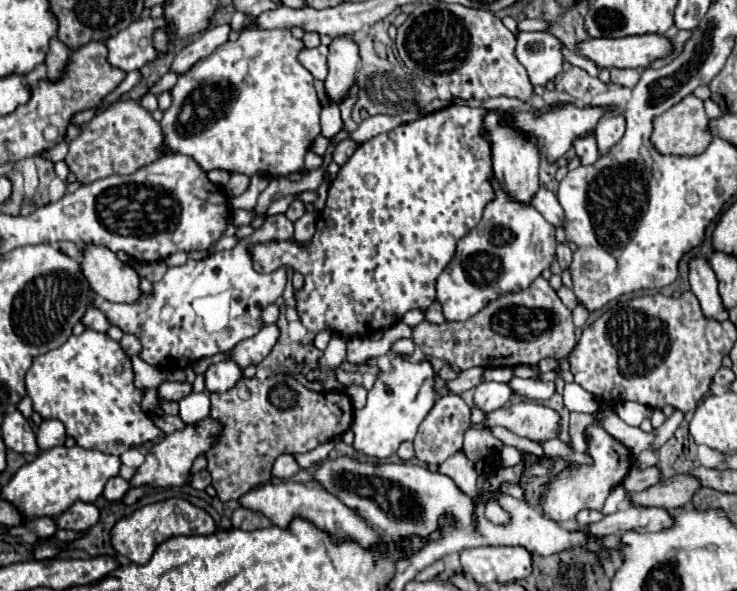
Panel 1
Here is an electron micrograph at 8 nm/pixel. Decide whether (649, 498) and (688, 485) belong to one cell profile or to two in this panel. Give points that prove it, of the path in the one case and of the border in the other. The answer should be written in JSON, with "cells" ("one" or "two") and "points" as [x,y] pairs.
{"cells":"one","points":[[672,496]]}

